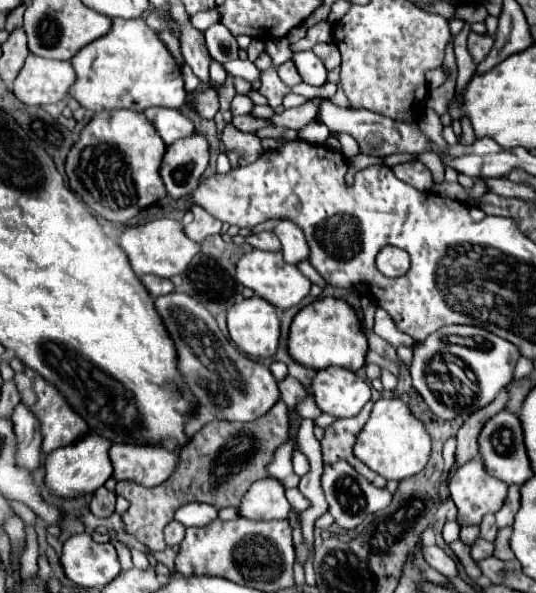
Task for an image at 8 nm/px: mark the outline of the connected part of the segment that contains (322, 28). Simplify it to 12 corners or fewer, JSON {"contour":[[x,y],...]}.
{"contour":[[327,21],[309,27],[293,51],[307,51],[313,45],[329,43],[331,29]]}

